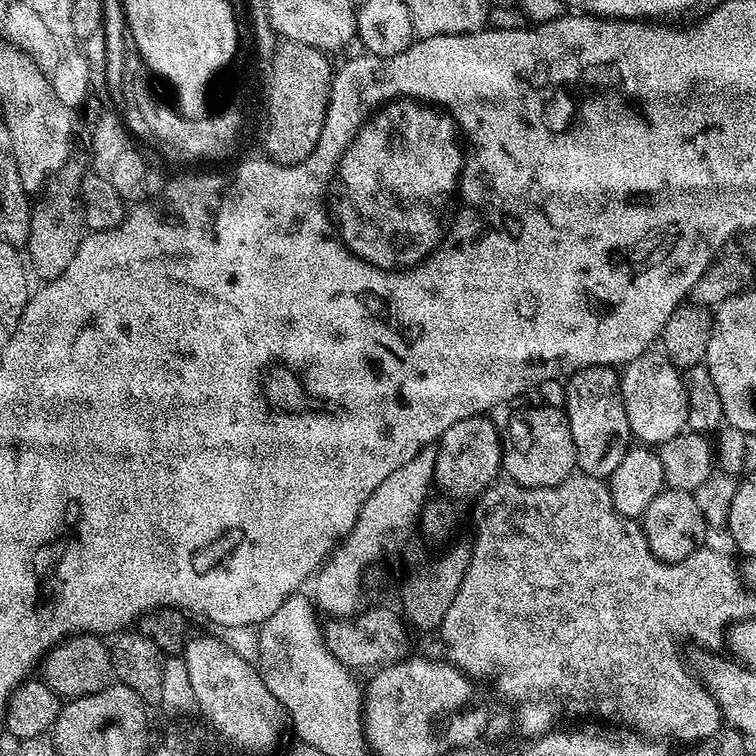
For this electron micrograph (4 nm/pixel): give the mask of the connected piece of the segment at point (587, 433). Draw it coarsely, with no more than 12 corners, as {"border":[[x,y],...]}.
{"border":[[620,372],[567,377],[577,469],[610,478],[634,440]]}

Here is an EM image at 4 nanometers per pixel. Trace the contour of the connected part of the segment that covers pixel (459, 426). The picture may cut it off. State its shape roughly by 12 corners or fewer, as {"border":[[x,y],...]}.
{"border":[[487,415],[441,434],[435,491],[479,497],[501,475],[502,432]]}

